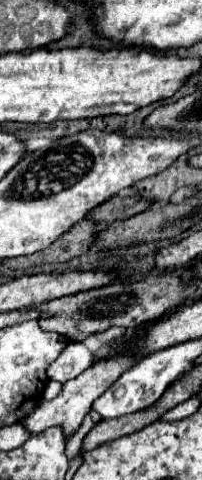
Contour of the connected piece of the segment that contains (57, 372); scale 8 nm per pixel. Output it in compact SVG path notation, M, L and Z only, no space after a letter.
M69 343L63 355L59 355L53 367L49 367L49 379L65 383L67 379L73 379L79 373L83 373L91 363L93 363L93 353L83 343Z

